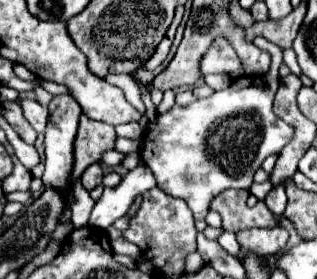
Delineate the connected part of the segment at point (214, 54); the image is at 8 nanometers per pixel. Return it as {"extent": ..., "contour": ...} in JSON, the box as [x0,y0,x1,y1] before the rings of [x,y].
{"extent":[201,36,243,78],"contour":[[[219,36],[209,46],[209,50],[201,58],[201,74],[215,74],[215,72],[233,72],[233,78],[243,76],[243,68],[239,68],[239,58],[233,50],[233,46],[227,42],[227,38]]]}

